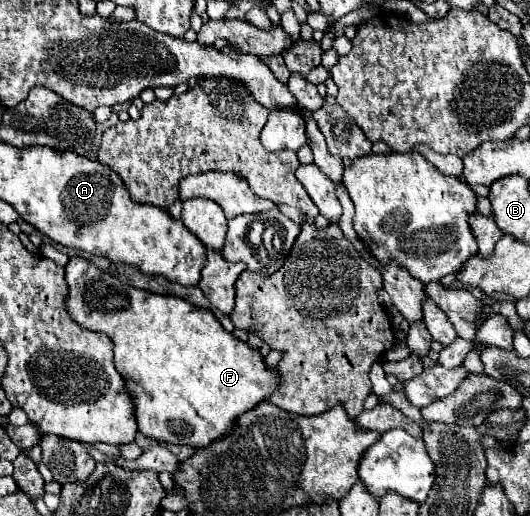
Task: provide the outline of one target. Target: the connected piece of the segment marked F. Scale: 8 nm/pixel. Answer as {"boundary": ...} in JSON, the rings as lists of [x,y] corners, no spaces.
{"boundary":[[[81,256],[69,258],[65,266],[65,280],[69,284],[67,310],[71,318],[87,330],[105,332],[113,340],[115,368],[125,378],[133,394],[137,426],[147,438],[191,448],[207,446],[219,440],[219,436],[225,436],[243,412],[249,412],[255,404],[269,400],[271,370],[275,368],[265,364],[259,348],[253,348],[227,332],[211,310],[193,306],[181,298],[133,288],[95,268]]]}

